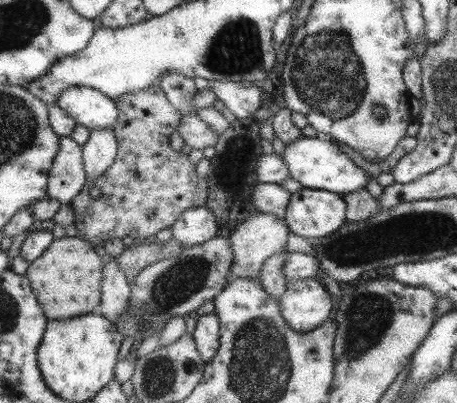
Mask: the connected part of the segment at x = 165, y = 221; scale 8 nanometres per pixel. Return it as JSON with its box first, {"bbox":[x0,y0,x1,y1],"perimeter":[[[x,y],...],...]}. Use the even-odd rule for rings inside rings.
{"bbox":[70,84,209,246],"perimeter":[[[154,84],[152,87],[143,89],[136,93],[125,93],[125,95],[121,95],[116,102],[120,109],[120,116],[115,127],[113,127],[113,130],[115,130],[115,136],[117,136],[117,140],[119,140],[119,151],[115,163],[110,171],[105,172],[101,178],[87,182],[87,185],[82,189],[80,195],[70,203],[76,215],[76,221],[74,224],[76,227],[76,235],[81,239],[86,239],[94,246],[104,245],[107,240],[115,237],[123,239],[124,241],[129,241],[135,237],[147,238],[151,237],[151,235],[157,235],[157,233],[163,231],[163,229],[172,229],[172,225],[179,220],[179,217],[181,217],[185,211],[191,208],[205,206],[209,197],[208,180],[197,175],[197,164],[194,165],[191,163],[188,154],[182,153],[181,150],[175,150],[171,147],[171,135],[173,135],[175,129],[181,125],[181,119],[183,119],[184,115],[171,101],[169,101],[164,89],[161,89],[159,84]]]}

